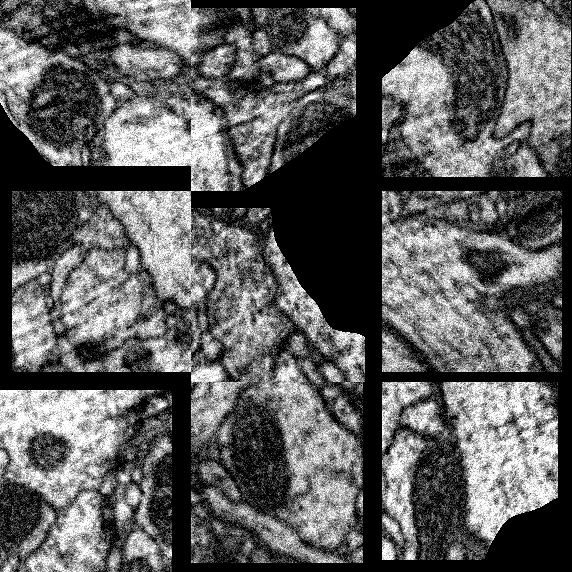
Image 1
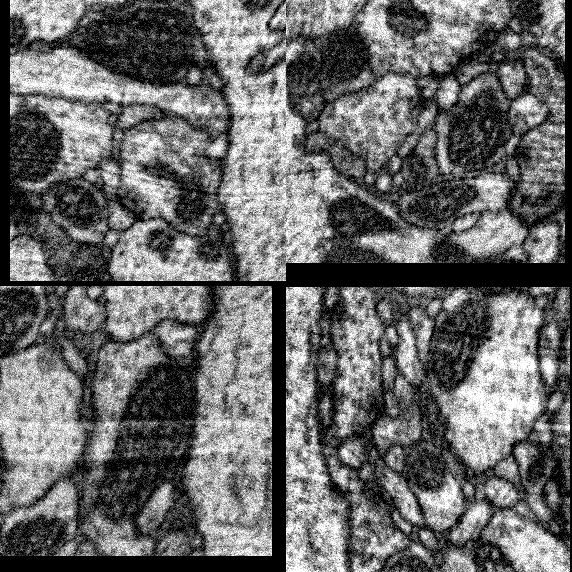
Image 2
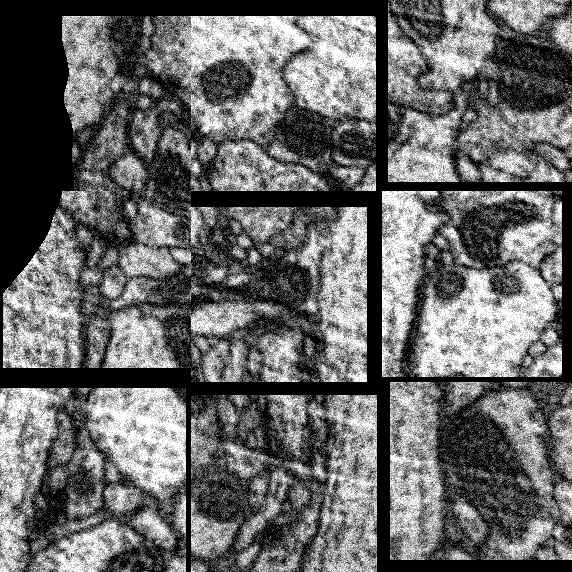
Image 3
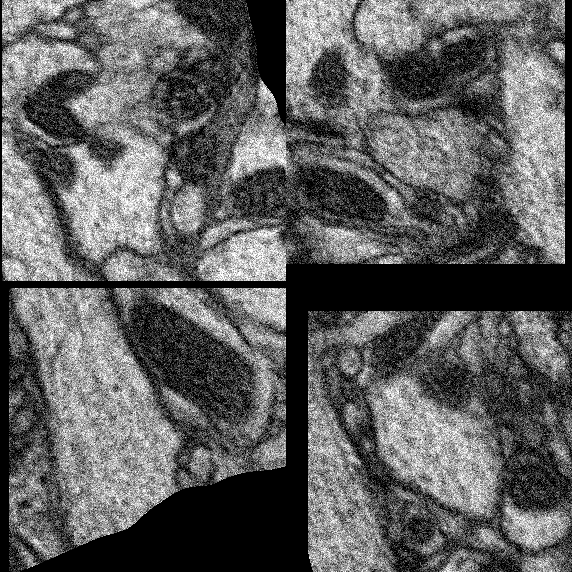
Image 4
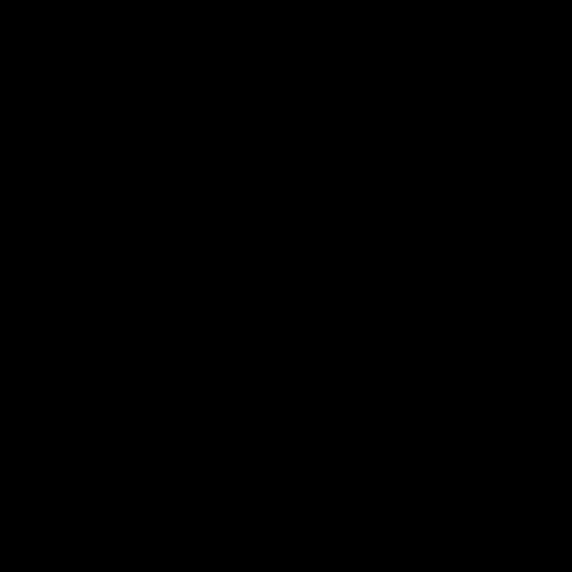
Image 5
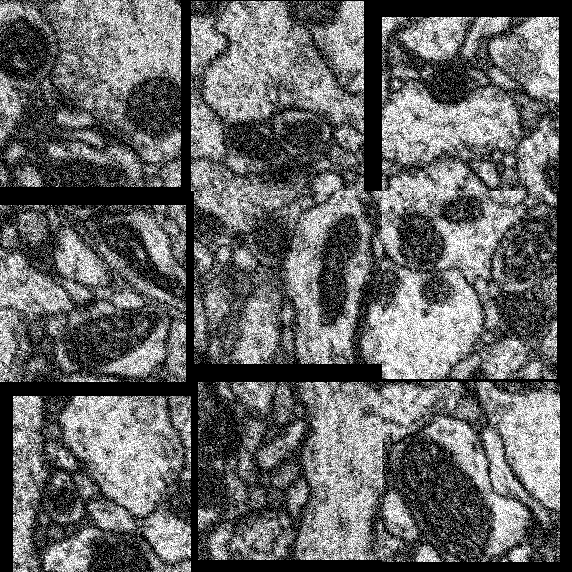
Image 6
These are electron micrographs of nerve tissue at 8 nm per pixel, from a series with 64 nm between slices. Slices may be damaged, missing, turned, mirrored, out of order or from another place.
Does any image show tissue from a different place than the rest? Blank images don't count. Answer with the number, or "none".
none

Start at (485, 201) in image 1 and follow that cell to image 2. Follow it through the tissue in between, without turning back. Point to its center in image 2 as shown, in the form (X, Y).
(383, 182)

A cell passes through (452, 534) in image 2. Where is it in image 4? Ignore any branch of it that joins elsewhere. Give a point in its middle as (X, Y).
(483, 537)

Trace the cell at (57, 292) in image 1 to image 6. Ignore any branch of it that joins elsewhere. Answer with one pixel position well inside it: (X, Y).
(488, 172)

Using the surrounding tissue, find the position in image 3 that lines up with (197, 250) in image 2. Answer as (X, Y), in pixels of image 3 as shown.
(465, 283)

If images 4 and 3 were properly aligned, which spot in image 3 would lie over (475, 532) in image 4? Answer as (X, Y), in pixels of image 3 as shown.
(138, 510)

